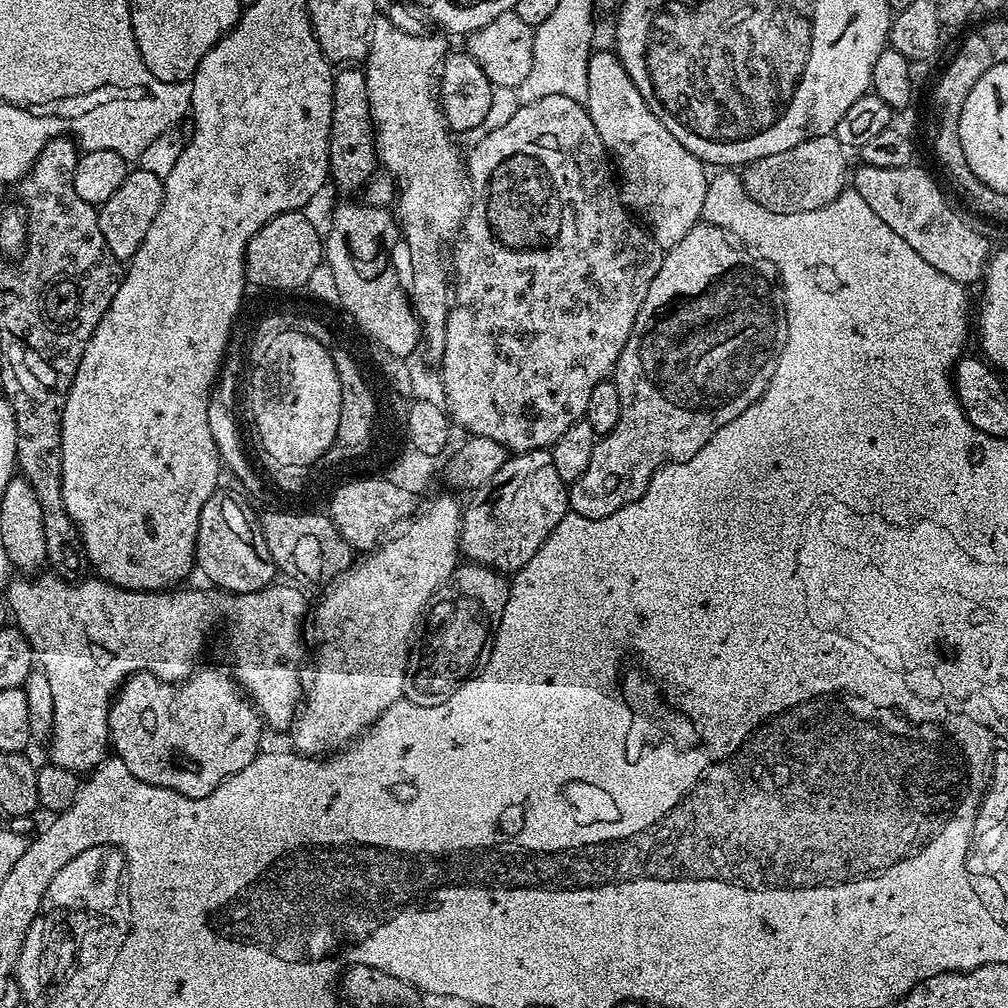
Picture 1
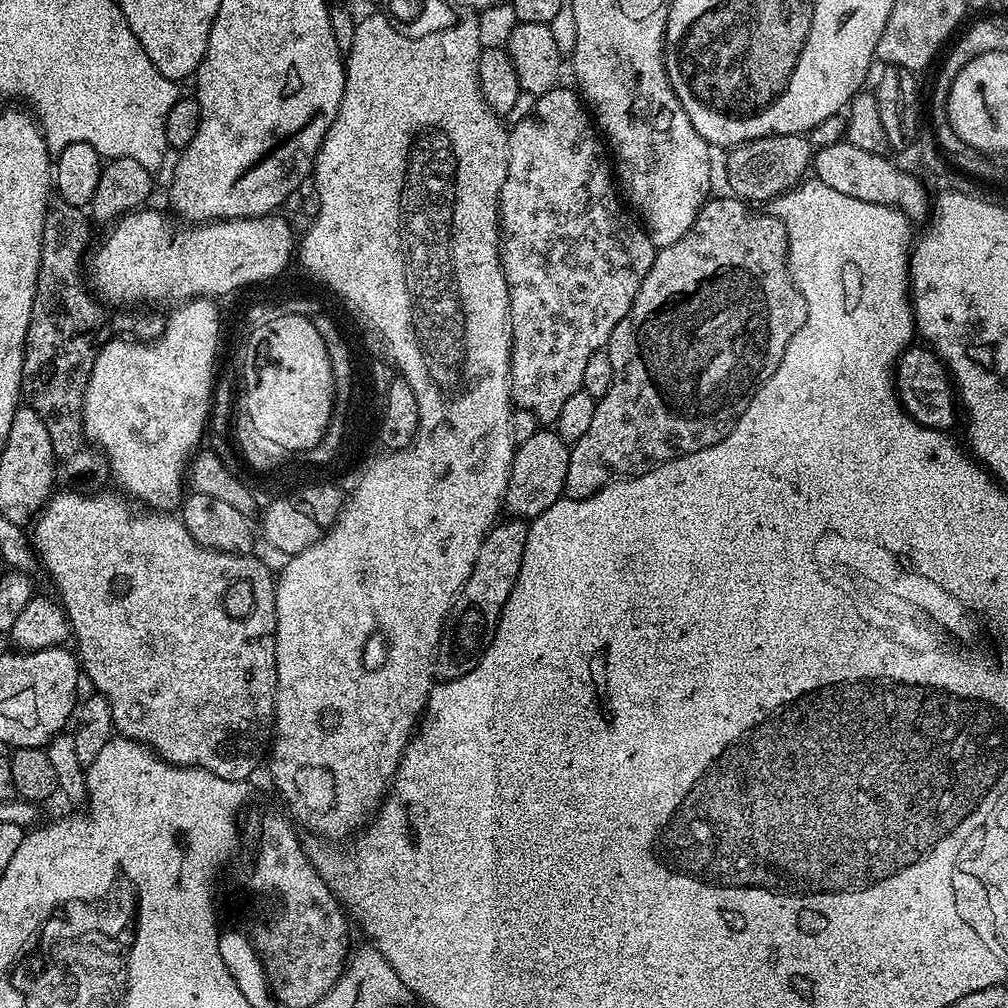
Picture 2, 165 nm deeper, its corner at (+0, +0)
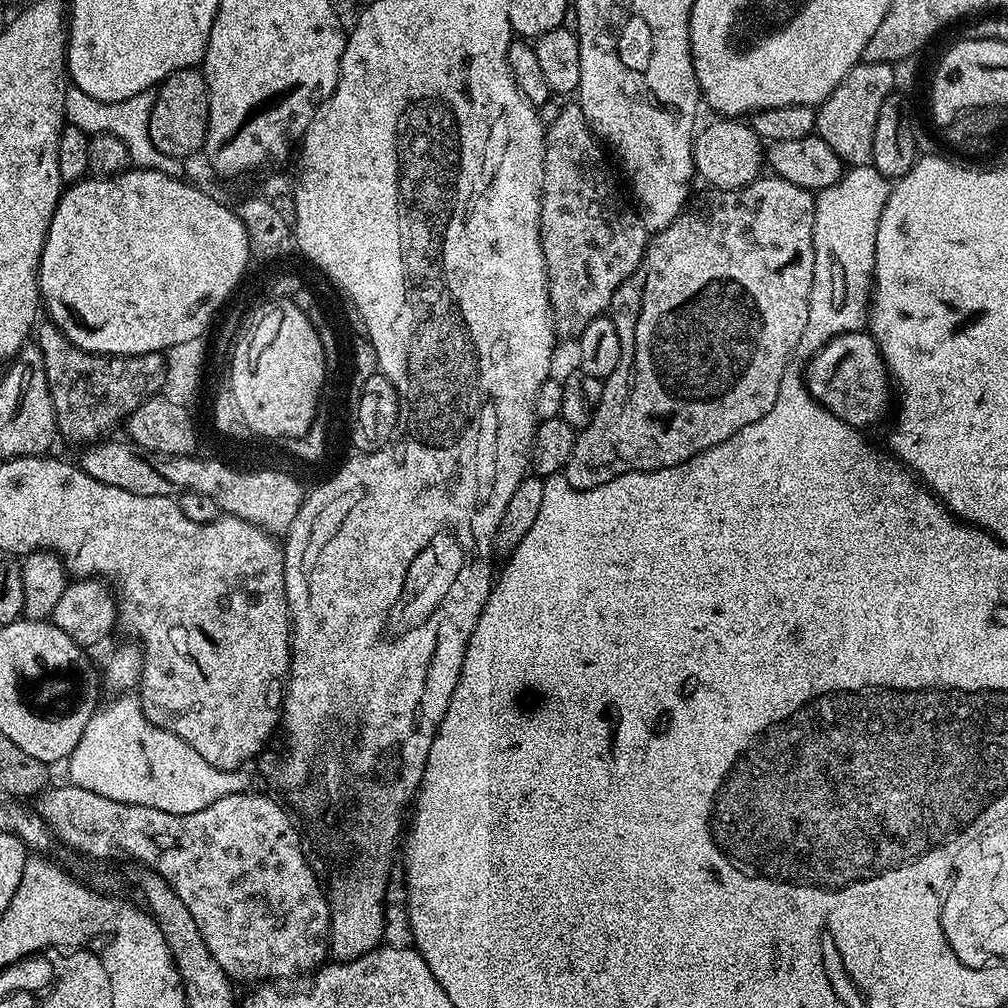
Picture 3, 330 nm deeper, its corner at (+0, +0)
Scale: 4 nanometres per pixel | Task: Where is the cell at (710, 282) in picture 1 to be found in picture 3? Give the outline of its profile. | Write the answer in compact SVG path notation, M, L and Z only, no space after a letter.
M764 174L753 184L741 188L721 188L708 190L705 196L691 201L681 211L670 226L655 233L649 239L646 250L630 278L618 286L612 299L610 315L618 326L618 338L622 346L622 358L618 358L618 366L614 366L614 374L604 381L602 398L594 410L594 418L585 428L579 429L574 450L565 462L562 474L567 478L569 486L590 490L631 472L656 472L660 468L678 466L699 452L710 450L710 446L718 446L730 438L730 434L738 434L742 426L750 426L750 422L758 422L762 414L767 414L770 406L778 398L778 390L785 372L789 371L788 359L799 349L800 339L810 318L810 290L814 282L814 210L816 197L802 186L794 186L794 182L786 182L778 175Z

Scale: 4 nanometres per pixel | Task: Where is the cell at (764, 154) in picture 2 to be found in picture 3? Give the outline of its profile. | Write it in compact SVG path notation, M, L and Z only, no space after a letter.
M716 118L713 124L708 124L695 133L692 142L692 167L695 175L700 176L713 189L721 188L741 188L747 184L753 184L761 175L760 163L765 163L766 156L760 153L762 141L758 133L752 129L751 123L745 122L740 118Z

